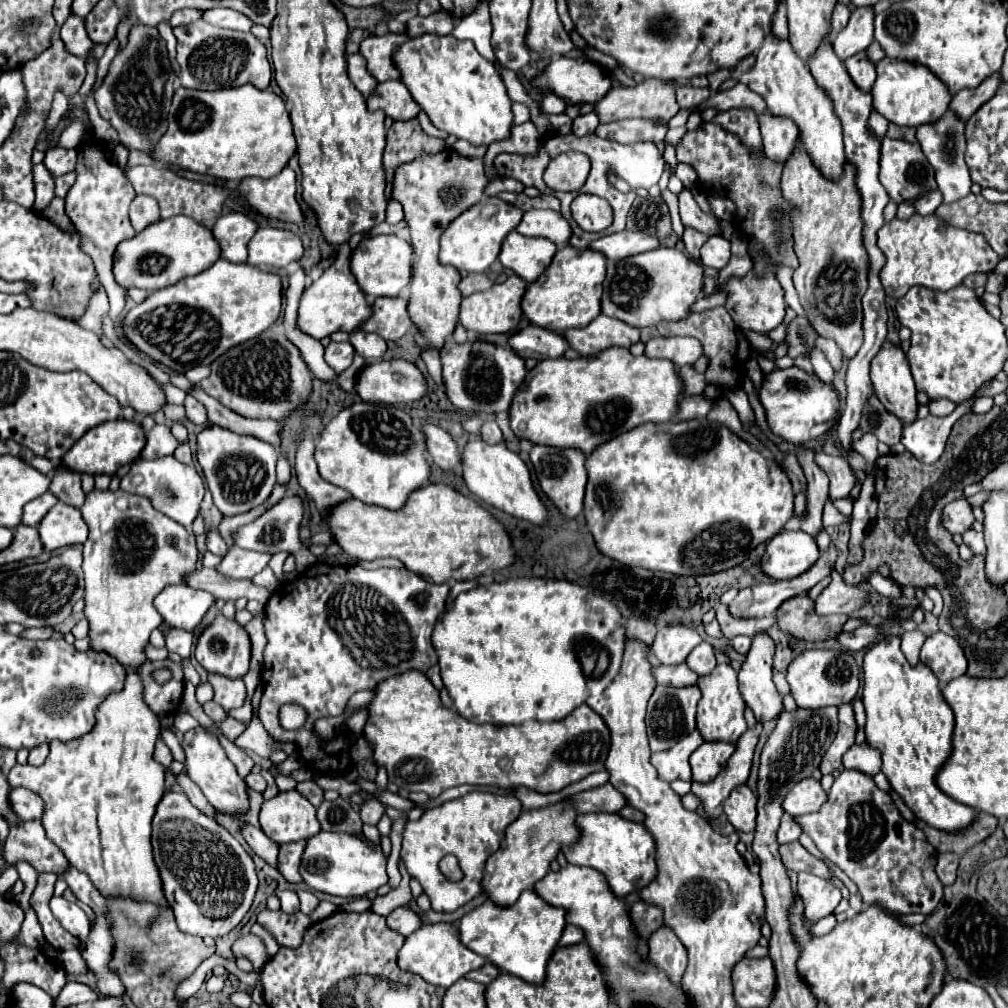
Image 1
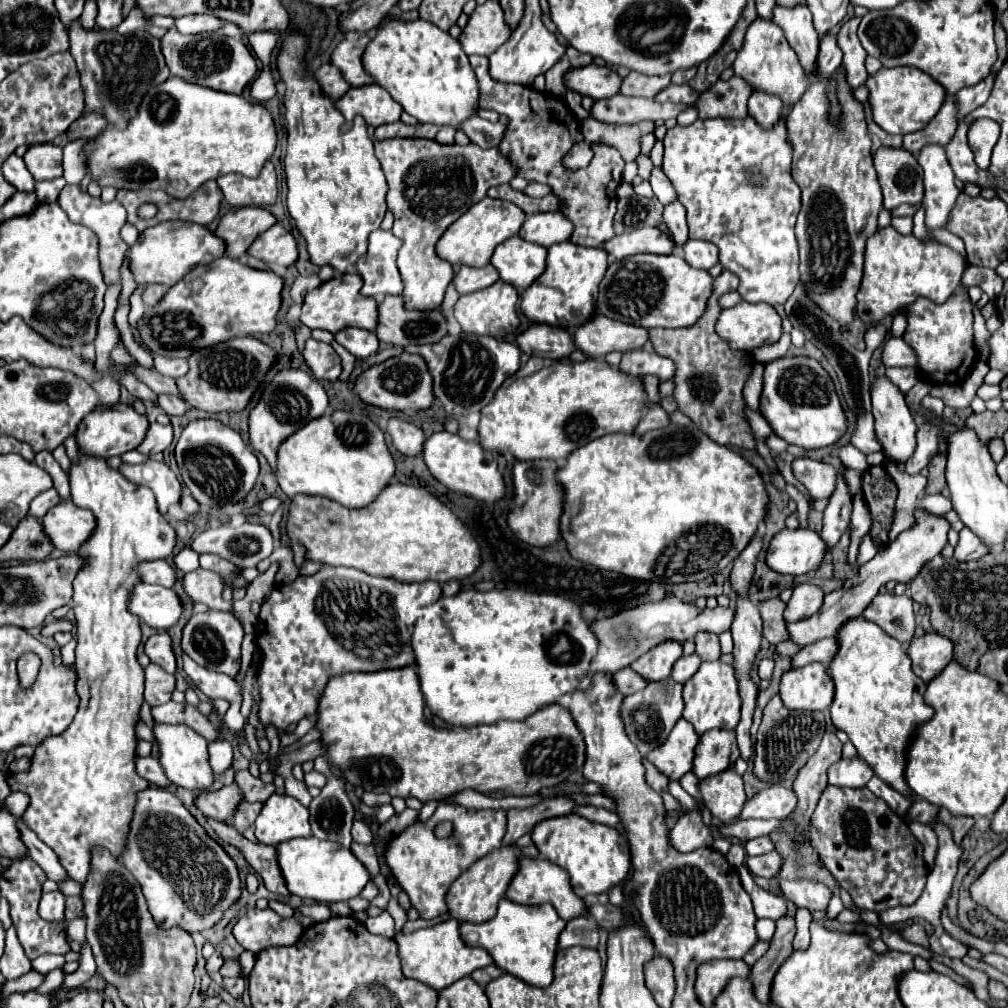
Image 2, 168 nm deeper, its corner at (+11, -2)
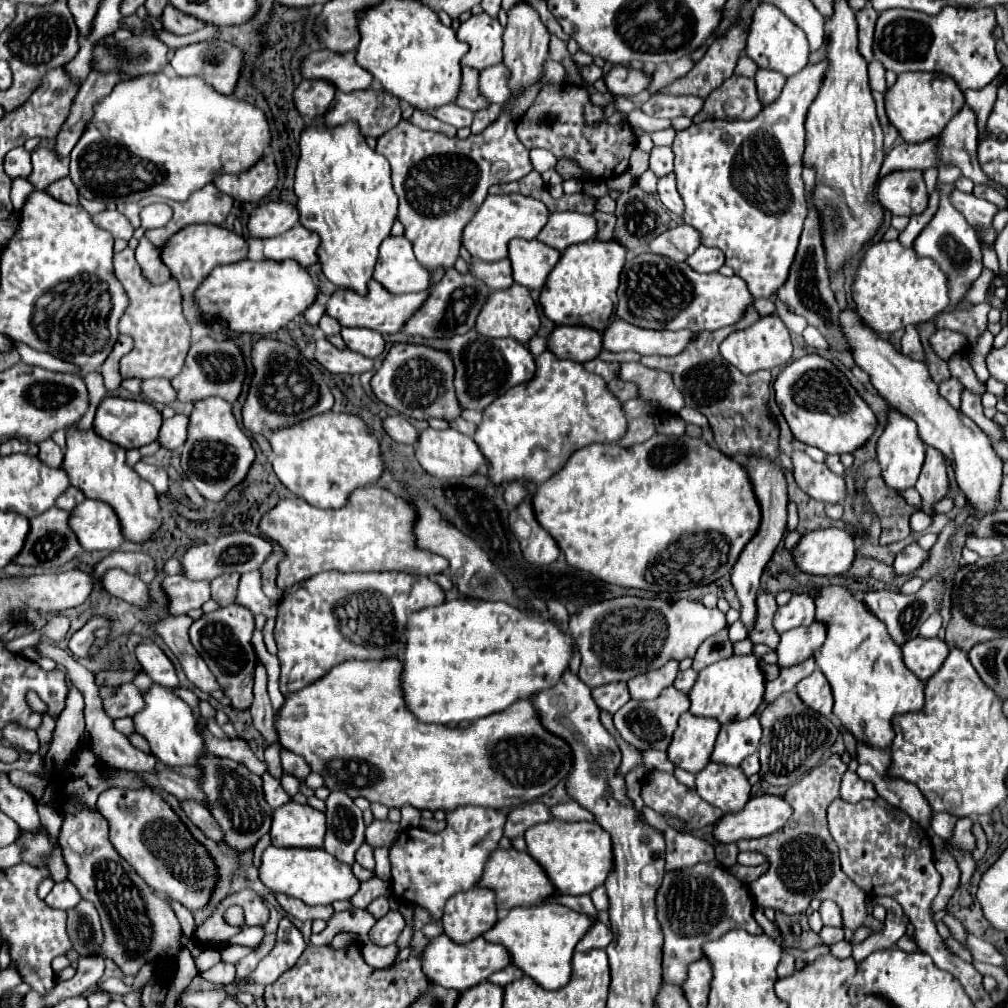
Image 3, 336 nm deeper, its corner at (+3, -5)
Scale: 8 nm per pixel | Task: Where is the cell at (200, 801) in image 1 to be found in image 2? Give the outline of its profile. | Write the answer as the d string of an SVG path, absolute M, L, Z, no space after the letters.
M137 756L135 758L135 768L137 768L137 774L145 780L149 780L151 784L157 784L157 786L167 786L171 784L163 772L163 768L157 764L157 760L153 756Z

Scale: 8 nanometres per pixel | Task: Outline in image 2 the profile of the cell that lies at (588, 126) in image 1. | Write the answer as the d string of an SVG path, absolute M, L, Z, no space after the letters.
M615 94L605 100L595 100L591 114L601 122L619 122L619 124L635 124L643 120L667 120L675 118L687 106L683 104L657 104L649 98L627 98L623 94Z

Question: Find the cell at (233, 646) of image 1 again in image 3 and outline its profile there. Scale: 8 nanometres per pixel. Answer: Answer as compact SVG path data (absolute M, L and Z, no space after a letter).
M227 605L213 613L205 613L199 621L189 627L189 637L197 653L205 659L211 673L219 681L223 693L231 699L233 707L249 709L253 699L253 673L257 665L257 655L251 645L251 633L255 629L253 615L241 605Z

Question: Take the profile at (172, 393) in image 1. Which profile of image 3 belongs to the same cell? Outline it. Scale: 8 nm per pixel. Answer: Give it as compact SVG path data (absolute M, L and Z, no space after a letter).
M105 209L105 211L97 213L97 215L93 215L91 219L93 219L93 223L97 227L107 229L115 239L131 239L133 237L133 227L131 227L129 219L125 215L121 215L119 211Z

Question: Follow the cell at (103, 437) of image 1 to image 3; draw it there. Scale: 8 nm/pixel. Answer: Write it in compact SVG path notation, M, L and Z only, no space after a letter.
M103 397L97 413L95 413L95 421L93 421L93 431L97 435L101 435L103 439L111 441L117 447L127 449L139 449L143 445L149 445L153 441L157 441L159 435L159 427L161 427L163 419L161 413L147 401L131 401L131 399L121 399L121 397Z

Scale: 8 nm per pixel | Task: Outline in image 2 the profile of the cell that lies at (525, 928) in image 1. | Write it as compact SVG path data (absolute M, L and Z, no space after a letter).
M501 900L495 918L483 924L461 924L461 936L469 946L481 946L491 952L495 964L519 980L545 988L553 982L553 962L557 954L557 942L567 922L557 914L551 904L523 906L511 900Z

